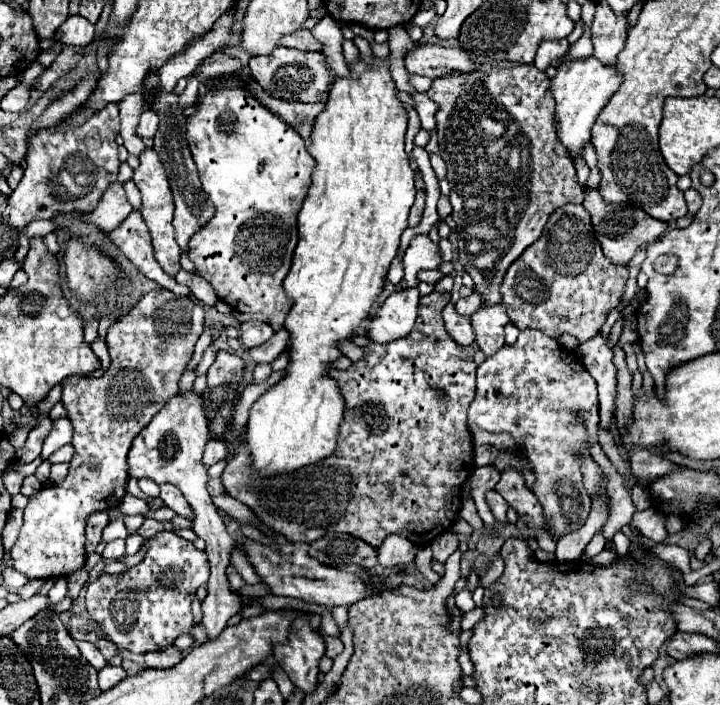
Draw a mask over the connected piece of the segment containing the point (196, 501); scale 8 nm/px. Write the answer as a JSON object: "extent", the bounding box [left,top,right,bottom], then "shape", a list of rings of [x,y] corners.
{"extent":[128,392,240,640],"shape":[[[186,392],[182,396],[174,396],[166,402],[166,406],[152,418],[152,422],[136,436],[128,452],[128,474],[134,478],[152,478],[156,484],[170,482],[178,486],[188,500],[194,512],[194,532],[198,538],[206,542],[206,554],[210,562],[210,580],[208,580],[208,596],[202,600],[202,626],[208,632],[208,638],[214,640],[226,628],[230,616],[240,612],[240,596],[230,590],[226,578],[228,556],[234,546],[234,540],[226,532],[224,520],[218,514],[218,508],[212,504],[210,494],[206,490],[208,468],[202,464],[204,446],[210,440],[208,420],[202,412],[202,396],[194,392]]]}

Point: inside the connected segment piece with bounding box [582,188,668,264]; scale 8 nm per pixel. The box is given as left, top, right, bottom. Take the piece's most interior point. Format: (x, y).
(621, 228)

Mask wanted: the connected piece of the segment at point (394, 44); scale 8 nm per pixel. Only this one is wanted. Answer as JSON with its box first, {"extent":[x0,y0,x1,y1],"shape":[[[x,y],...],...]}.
{"extent":[388,26,416,92],"shape":[[[394,26],[388,28],[388,44],[390,47],[390,54],[388,56],[388,62],[390,62],[390,74],[392,74],[392,80],[396,82],[396,88],[402,90],[402,92],[416,92],[410,84],[408,84],[408,70],[404,68],[404,52],[408,52],[408,48],[415,48],[416,44],[410,36],[408,36],[407,30],[404,26]]]}

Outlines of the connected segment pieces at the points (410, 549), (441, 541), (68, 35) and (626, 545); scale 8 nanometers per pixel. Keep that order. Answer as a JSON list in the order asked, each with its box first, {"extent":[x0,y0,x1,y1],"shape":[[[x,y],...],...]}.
[{"extent":[378,534,418,566],"shape":[[[390,534],[386,538],[386,542],[382,542],[382,546],[378,548],[378,564],[380,566],[396,566],[396,564],[406,564],[412,562],[416,556],[418,548],[408,542],[406,538],[398,536],[398,534]]]},{"extent":[430,532,458,562],"shape":[[[444,532],[430,546],[432,546],[432,552],[434,552],[432,558],[440,560],[440,562],[446,562],[446,558],[458,548],[458,538],[452,532]]]},{"extent":[56,14,94,46],"shape":[[[80,14],[68,16],[66,22],[56,32],[56,40],[72,46],[88,46],[92,38],[94,38],[94,24]]]},{"extent":[612,531,631,557],"shape":[[[621,531],[617,532],[612,538],[614,549],[618,556],[624,557],[629,553],[631,541]]]}]

